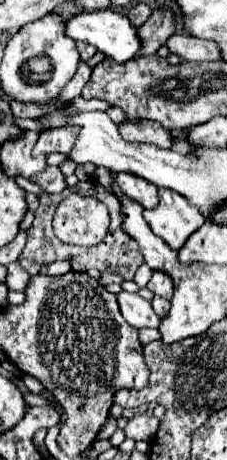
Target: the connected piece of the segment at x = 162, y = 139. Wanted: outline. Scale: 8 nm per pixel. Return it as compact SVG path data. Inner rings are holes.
M124 119L120 125L120 135L126 141L138 141L138 143L154 143L162 149L172 147L172 133L166 131L158 121L150 119Z

